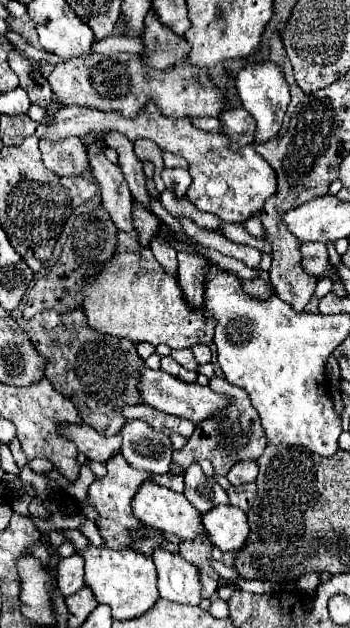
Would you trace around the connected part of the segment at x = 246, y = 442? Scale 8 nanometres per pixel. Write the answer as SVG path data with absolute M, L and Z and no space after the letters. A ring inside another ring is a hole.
M211 378L209 386L215 392L223 392L223 394L231 396L235 402L219 418L211 418L207 422L197 424L197 430L187 440L187 444L181 450L173 452L173 464L177 464L181 470L185 470L187 466L191 466L193 462L197 462L201 458L207 458L211 462L229 462L229 470L231 470L231 466L239 460L249 460L249 458L257 460L267 446L267 436L265 436L263 428L255 428L255 432L253 432L253 426L259 424L259 414L255 412L255 408L249 406L247 392L243 392L243 388L235 388L233 384L227 384L227 380L223 380L223 378Z

